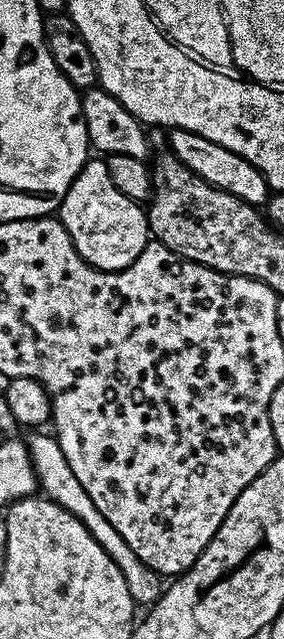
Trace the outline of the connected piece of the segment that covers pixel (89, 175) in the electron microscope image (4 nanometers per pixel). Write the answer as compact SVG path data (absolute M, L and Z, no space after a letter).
M89 158L82 170L78 170L70 190L66 190L66 198L60 203L58 219L70 234L78 254L101 272L121 272L131 266L150 239L147 211L114 186L104 158Z

